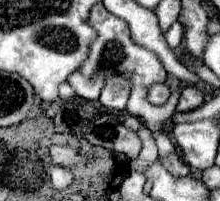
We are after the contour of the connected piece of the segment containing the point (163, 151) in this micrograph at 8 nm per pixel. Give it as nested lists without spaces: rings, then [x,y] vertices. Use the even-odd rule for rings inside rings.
[[[160,134],[160,138],[156,138],[156,146],[158,146],[160,158],[168,158],[170,154],[176,154],[176,146],[172,144],[172,140],[166,134]]]

